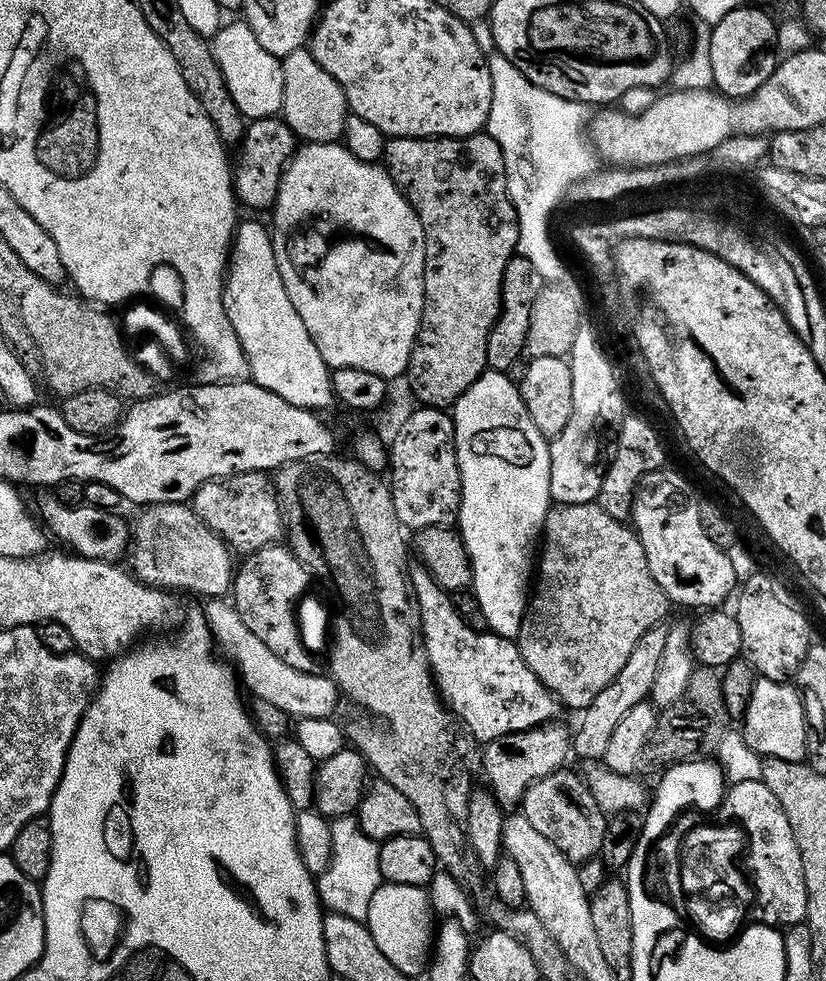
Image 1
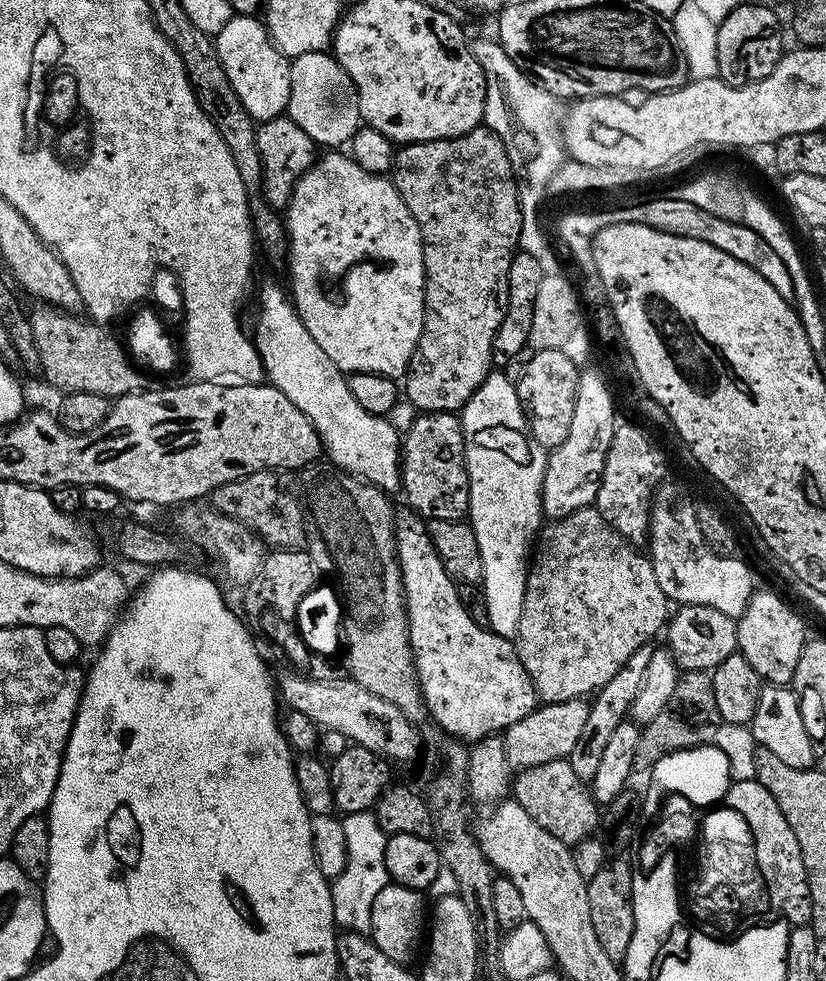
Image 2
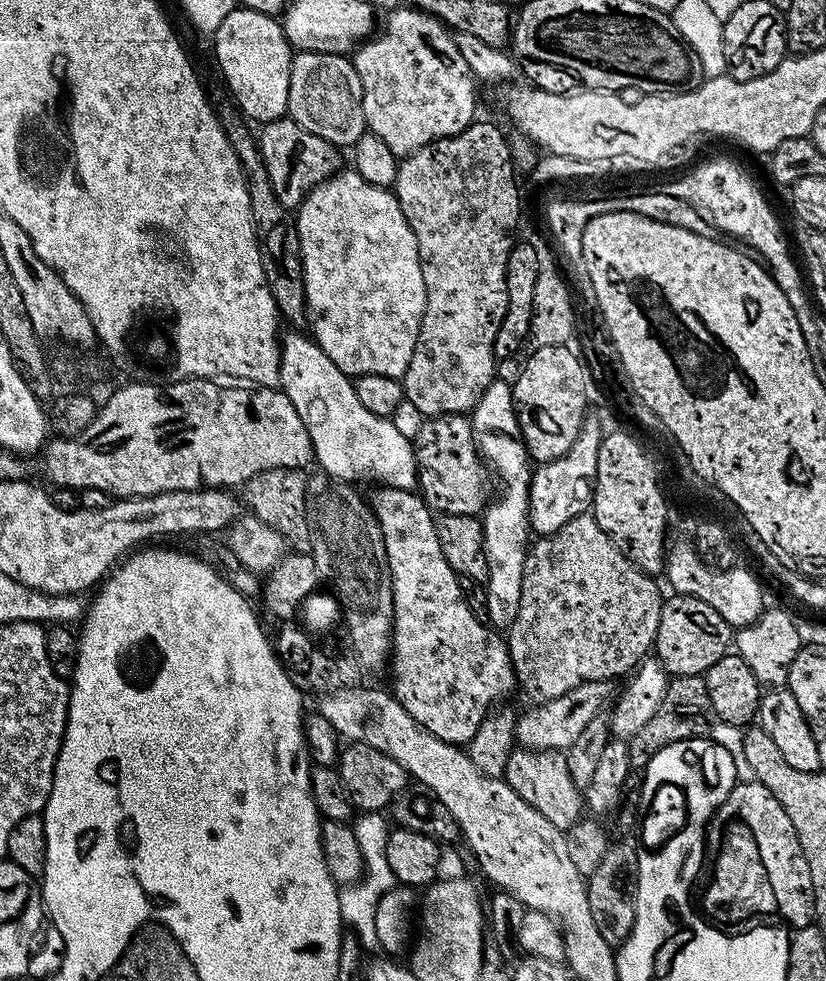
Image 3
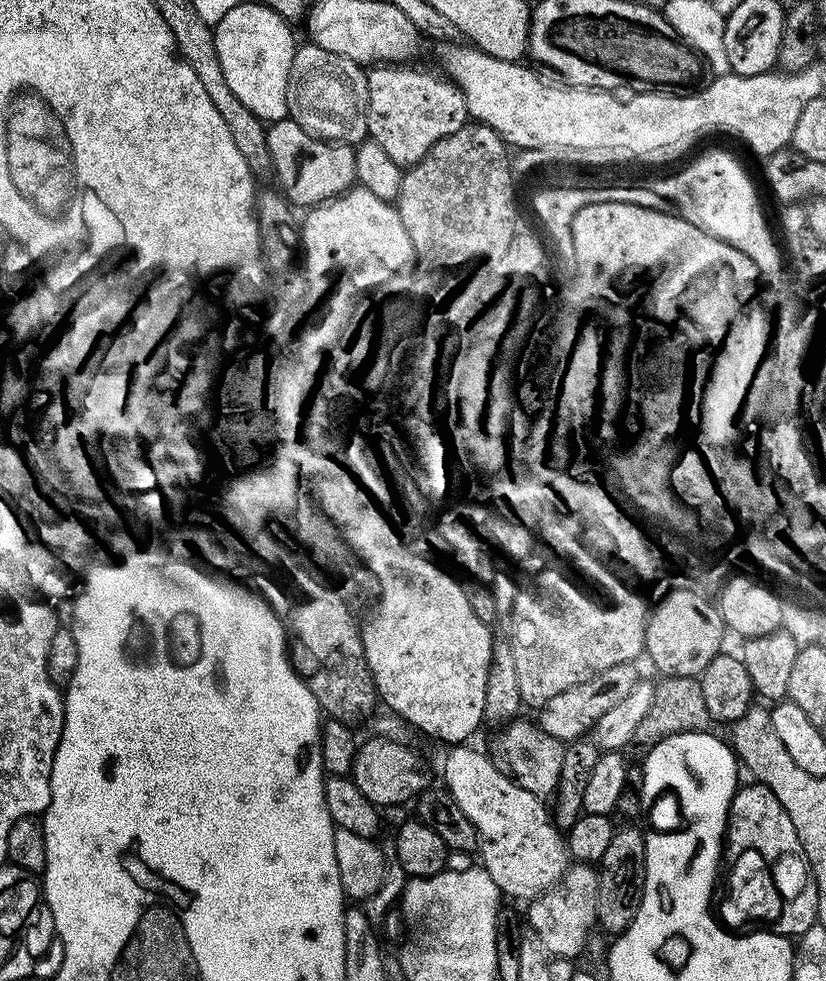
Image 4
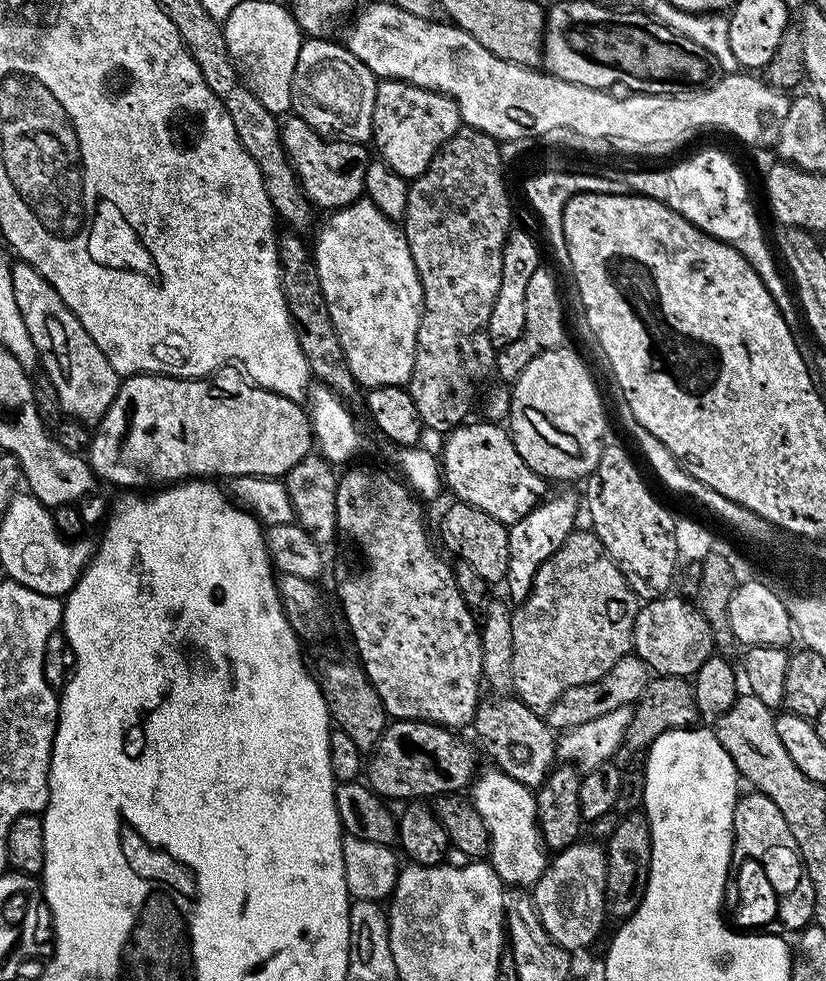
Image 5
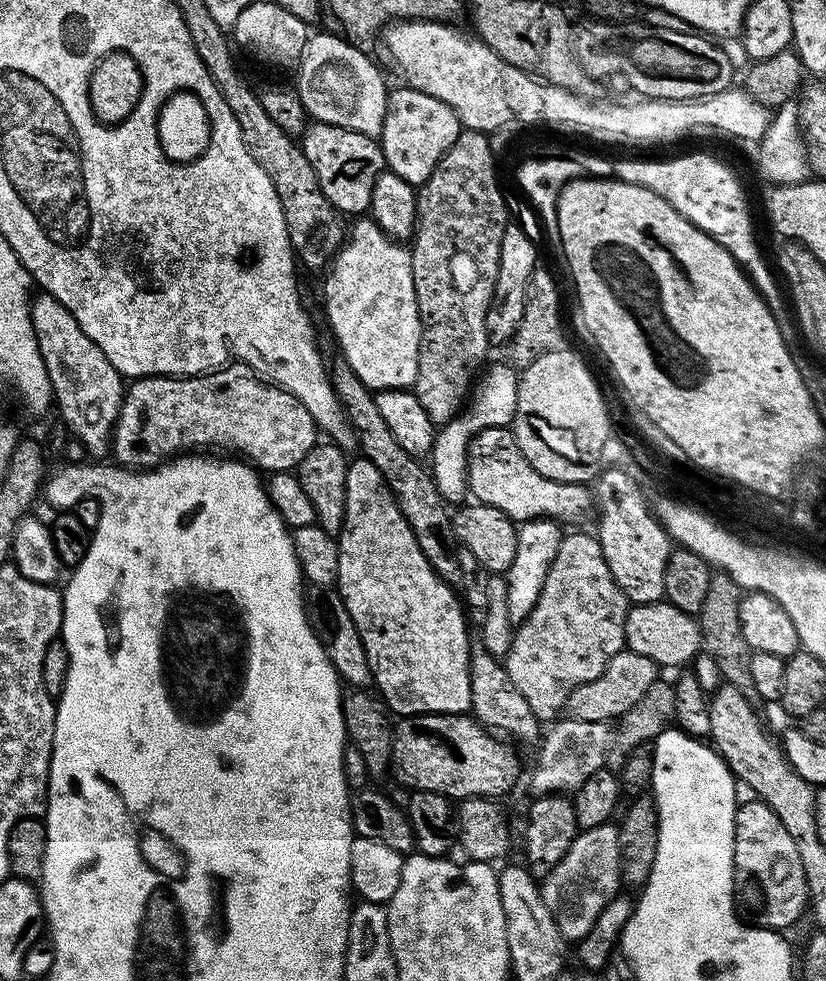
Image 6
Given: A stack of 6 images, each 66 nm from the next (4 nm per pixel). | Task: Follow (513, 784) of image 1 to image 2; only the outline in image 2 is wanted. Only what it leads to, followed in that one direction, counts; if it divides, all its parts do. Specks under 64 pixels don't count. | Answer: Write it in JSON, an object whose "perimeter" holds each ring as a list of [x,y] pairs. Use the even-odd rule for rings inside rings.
{"perimeter":[[[584,698],[553,704],[541,703],[530,714],[526,714],[526,718],[504,729],[502,735],[509,769],[533,768],[542,766],[542,762],[554,762],[568,757],[570,750],[574,750],[574,742],[579,738],[582,726],[586,723],[588,705],[589,701]]]}

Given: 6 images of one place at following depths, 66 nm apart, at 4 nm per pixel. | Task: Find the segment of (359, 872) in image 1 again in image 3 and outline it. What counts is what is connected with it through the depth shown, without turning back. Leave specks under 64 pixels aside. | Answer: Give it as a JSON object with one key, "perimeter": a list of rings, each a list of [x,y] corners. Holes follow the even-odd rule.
{"perimeter":[[[367,812],[361,813],[355,819],[352,829],[364,856],[364,873],[355,883],[339,891],[340,919],[347,927],[349,925],[349,929],[359,938],[363,951],[377,951],[380,944],[376,935],[376,910],[382,898],[397,885],[386,857],[386,844],[389,842],[392,828],[389,819],[383,813]]]}

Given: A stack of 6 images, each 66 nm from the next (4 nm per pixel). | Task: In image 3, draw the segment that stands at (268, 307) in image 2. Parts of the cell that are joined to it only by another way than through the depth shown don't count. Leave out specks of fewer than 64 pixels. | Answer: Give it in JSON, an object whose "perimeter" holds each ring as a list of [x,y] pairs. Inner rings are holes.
{"perimeter":[[[300,330],[289,331],[289,336],[283,337],[280,346],[280,383],[279,387],[289,396],[290,402],[298,412],[299,418],[305,423],[306,431],[313,443],[315,463],[320,463],[325,473],[331,479],[345,482],[356,480],[377,480],[377,485],[385,488],[413,491],[417,487],[416,450],[410,436],[407,436],[395,423],[395,419],[370,414],[366,406],[358,399],[356,385],[334,362],[330,362],[327,354],[311,335]]]}

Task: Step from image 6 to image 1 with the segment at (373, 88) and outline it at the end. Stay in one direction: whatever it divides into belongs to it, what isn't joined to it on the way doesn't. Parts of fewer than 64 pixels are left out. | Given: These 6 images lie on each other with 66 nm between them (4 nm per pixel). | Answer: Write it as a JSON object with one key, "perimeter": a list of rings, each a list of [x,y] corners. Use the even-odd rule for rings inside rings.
{"perimeter":[[[307,47],[294,50],[282,58],[282,119],[301,141],[310,144],[331,144],[344,135],[349,110],[342,86],[312,57]]]}

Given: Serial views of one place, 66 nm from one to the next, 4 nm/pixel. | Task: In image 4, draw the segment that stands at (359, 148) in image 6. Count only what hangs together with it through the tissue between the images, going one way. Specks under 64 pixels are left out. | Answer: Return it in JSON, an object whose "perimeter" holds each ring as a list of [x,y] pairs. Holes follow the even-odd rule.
{"perimeter":[[[291,118],[269,123],[267,129],[275,183],[288,197],[288,203],[297,209],[333,200],[356,184],[356,150],[353,145],[320,140],[302,130],[302,126]]]}

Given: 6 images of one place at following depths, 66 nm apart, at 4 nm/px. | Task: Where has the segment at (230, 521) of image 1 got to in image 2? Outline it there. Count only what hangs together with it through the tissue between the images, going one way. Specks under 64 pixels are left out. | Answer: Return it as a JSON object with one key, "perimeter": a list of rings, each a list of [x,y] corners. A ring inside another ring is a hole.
{"perimeter":[[[275,471],[252,473],[218,486],[210,495],[211,507],[221,516],[228,516],[255,532],[265,545],[273,549],[303,549],[306,544],[306,525],[302,504],[295,495],[292,496],[280,485]]]}

